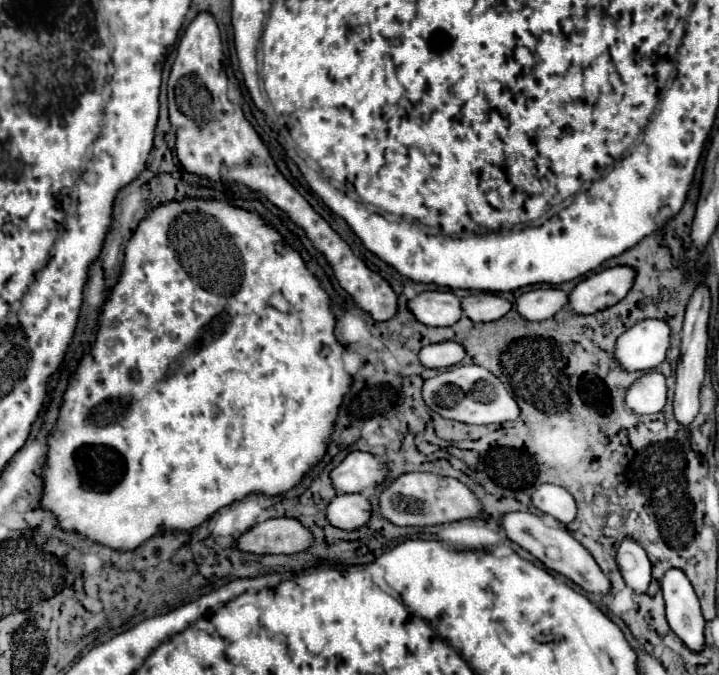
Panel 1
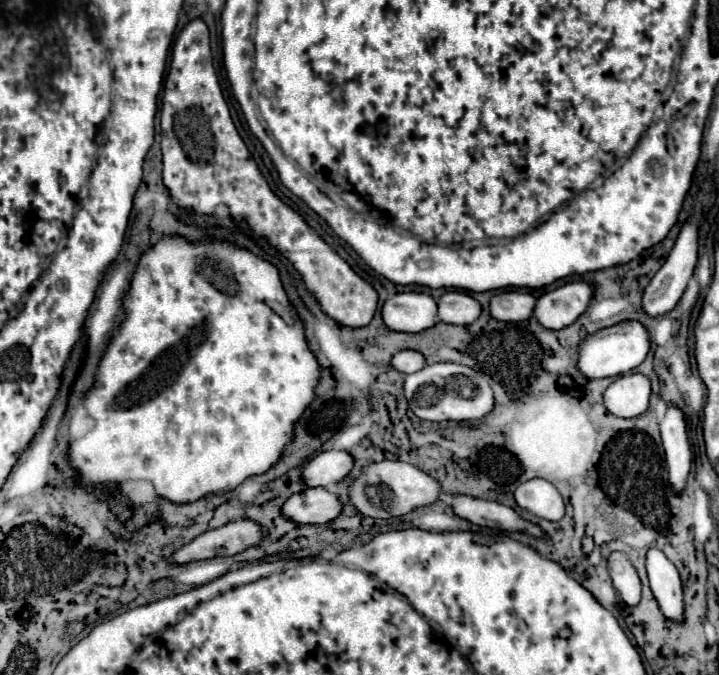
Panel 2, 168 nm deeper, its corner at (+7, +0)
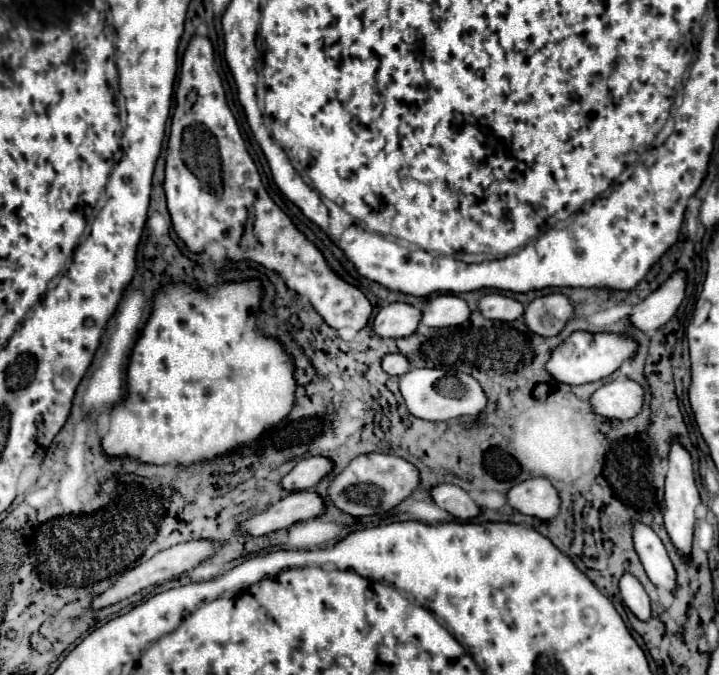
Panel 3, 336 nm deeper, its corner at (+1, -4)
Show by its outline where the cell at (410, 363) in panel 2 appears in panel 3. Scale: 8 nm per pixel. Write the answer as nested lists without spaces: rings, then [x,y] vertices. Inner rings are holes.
[[[394,353],[394,355],[386,355],[382,359],[382,369],[388,375],[402,375],[402,373],[408,373],[412,369],[412,365],[410,365],[410,361],[406,361],[406,357],[402,357],[400,353]]]

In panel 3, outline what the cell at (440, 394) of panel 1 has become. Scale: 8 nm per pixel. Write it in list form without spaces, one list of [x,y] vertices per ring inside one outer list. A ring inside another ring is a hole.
[[[412,369],[400,377],[400,393],[406,401],[408,411],[414,417],[426,421],[448,421],[464,415],[478,415],[486,407],[486,393],[474,377],[462,371],[444,369]]]

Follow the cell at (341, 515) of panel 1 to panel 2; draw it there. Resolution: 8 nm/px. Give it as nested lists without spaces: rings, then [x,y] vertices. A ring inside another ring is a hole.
[[[308,487],[302,493],[294,493],[286,499],[280,513],[294,521],[306,525],[322,525],[338,517],[342,505],[338,497],[322,487]]]

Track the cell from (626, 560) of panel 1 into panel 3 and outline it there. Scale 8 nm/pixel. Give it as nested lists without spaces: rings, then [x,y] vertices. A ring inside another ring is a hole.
[[[624,573],[620,579],[620,595],[628,609],[642,621],[650,619],[650,599],[640,585],[640,581],[632,573]]]

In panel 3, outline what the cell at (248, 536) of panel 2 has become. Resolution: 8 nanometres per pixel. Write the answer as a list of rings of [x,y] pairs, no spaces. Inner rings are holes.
[[[198,539],[198,541],[188,541],[188,543],[180,543],[180,545],[174,545],[170,549],[164,549],[160,553],[156,553],[150,561],[144,561],[140,563],[138,567],[134,567],[130,573],[126,573],[124,577],[120,577],[114,587],[110,587],[106,593],[98,595],[94,601],[92,601],[92,607],[94,609],[102,609],[106,605],[112,605],[112,603],[118,603],[126,597],[132,597],[134,593],[140,593],[142,589],[146,587],[152,587],[152,585],[160,585],[164,581],[170,581],[170,579],[176,579],[180,577],[182,573],[186,571],[192,571],[196,565],[200,565],[202,561],[206,559],[212,559],[218,551],[218,541],[214,539]]]

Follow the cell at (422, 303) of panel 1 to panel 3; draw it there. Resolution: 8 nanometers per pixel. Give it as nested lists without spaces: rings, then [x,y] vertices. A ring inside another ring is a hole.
[[[390,303],[374,317],[374,331],[380,337],[408,337],[418,331],[422,311],[410,303]]]

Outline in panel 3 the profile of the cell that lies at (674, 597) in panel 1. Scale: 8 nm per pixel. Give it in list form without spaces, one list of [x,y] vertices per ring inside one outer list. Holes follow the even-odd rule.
[[[634,523],[634,547],[640,555],[640,561],[656,587],[676,593],[676,571],[674,565],[660,541],[660,537],[646,525]]]

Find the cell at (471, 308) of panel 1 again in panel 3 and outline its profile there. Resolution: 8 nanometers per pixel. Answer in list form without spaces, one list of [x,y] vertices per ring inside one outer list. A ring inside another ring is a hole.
[[[438,295],[422,307],[422,323],[428,327],[456,327],[466,323],[470,307],[456,295]]]

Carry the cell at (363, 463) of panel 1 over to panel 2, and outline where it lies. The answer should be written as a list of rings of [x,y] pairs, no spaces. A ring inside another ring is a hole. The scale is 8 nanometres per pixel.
[[[322,451],[302,467],[306,487],[326,487],[342,481],[352,469],[352,455],[346,451]]]

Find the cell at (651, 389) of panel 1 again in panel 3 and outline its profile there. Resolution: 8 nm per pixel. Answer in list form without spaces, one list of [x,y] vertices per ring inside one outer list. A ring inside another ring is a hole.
[[[632,379],[604,383],[592,395],[592,407],[598,415],[608,419],[632,419],[644,407],[644,389]]]

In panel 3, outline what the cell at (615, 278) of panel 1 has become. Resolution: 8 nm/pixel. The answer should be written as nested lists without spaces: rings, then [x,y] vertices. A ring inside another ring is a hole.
[[[552,293],[534,299],[524,311],[524,321],[530,327],[530,331],[542,337],[554,337],[564,329],[572,313],[572,301],[562,293]]]

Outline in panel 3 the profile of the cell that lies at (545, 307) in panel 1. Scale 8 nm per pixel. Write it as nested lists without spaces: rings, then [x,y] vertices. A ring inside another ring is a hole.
[[[498,293],[486,295],[480,299],[478,309],[482,311],[482,315],[486,319],[496,319],[496,321],[516,321],[522,317],[522,309],[526,309],[524,303],[512,299],[512,297],[504,297]]]

